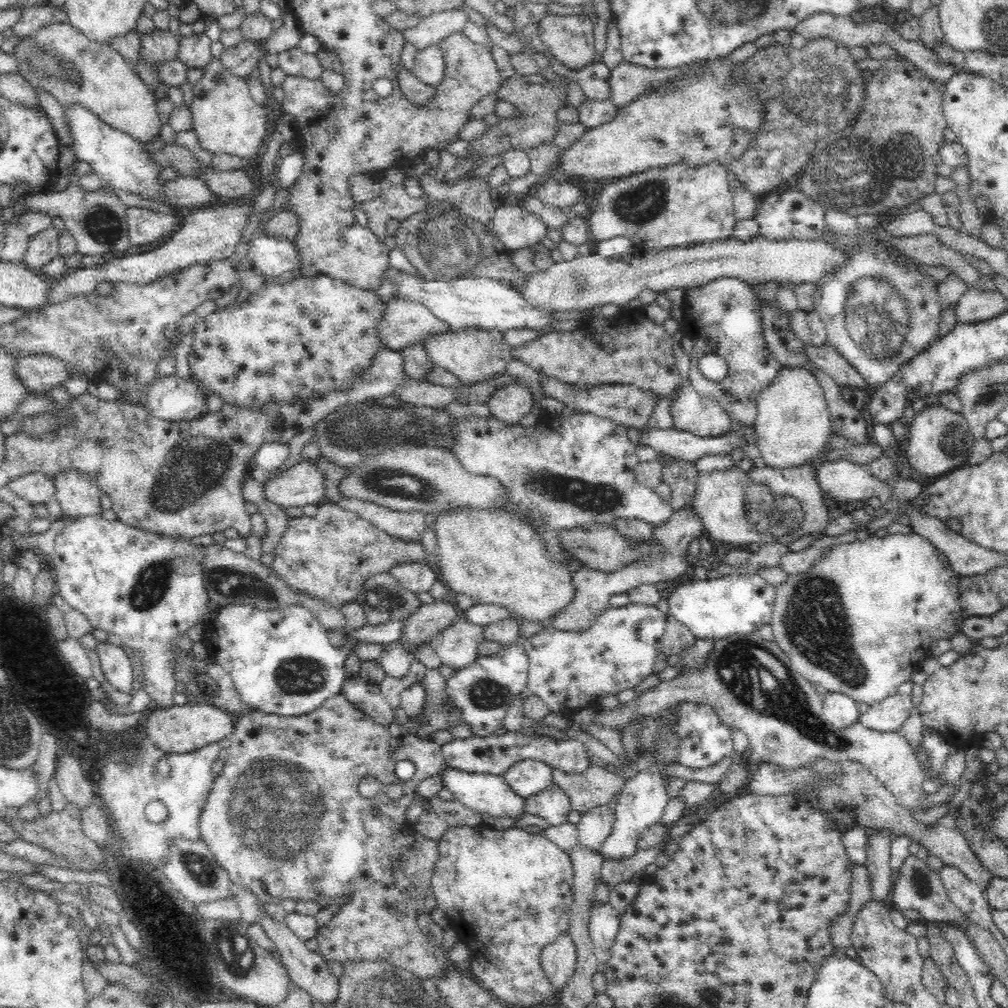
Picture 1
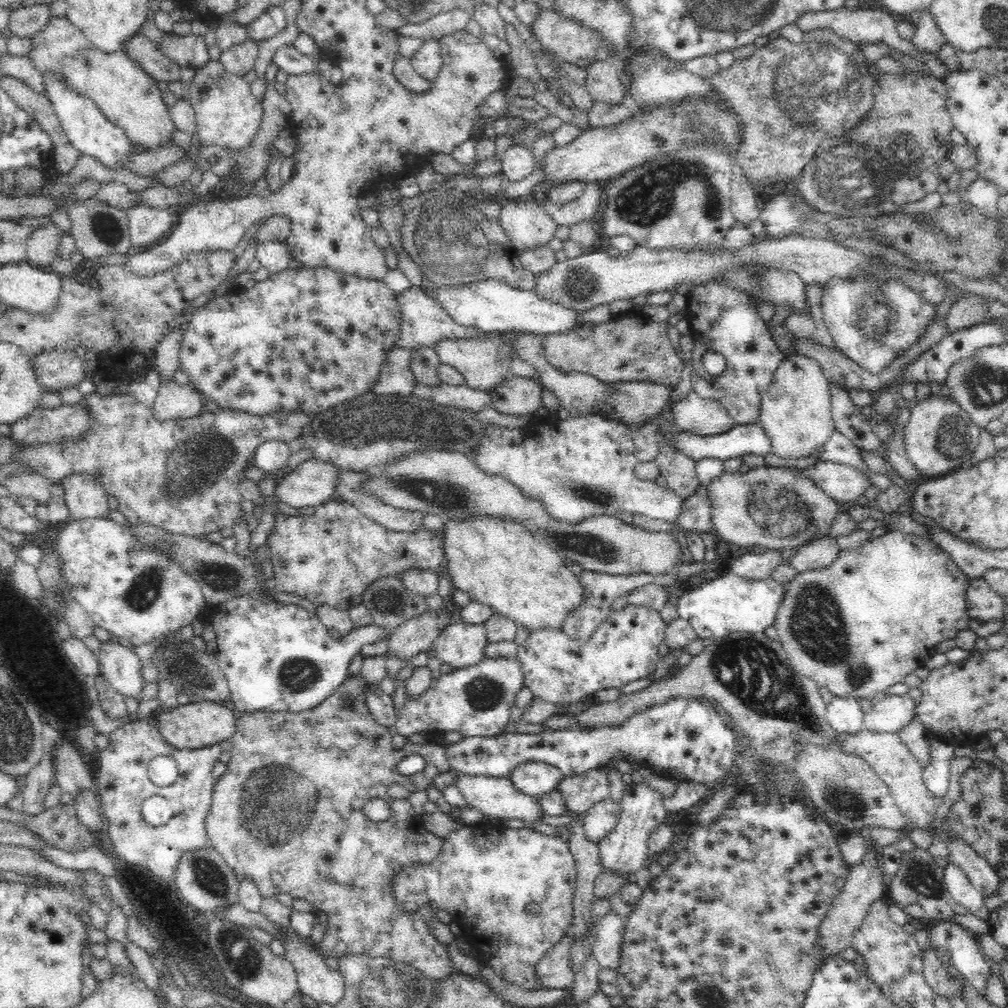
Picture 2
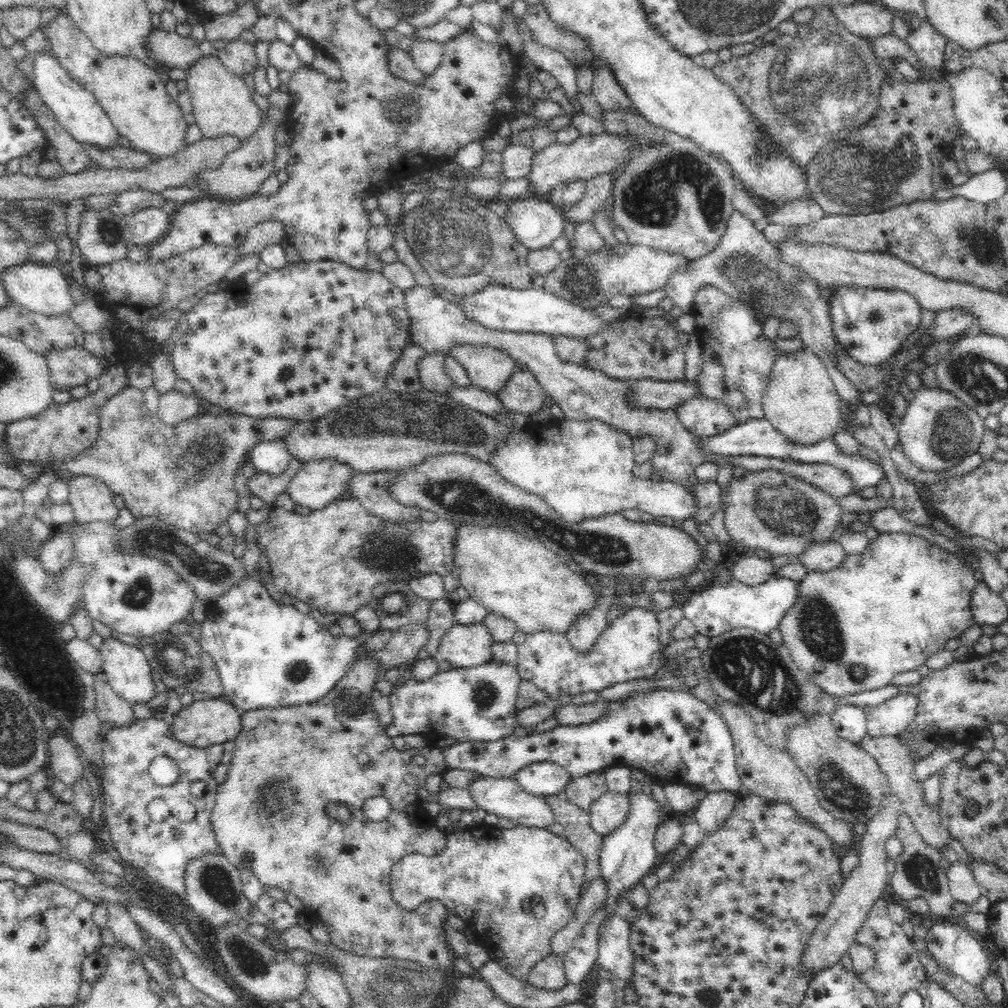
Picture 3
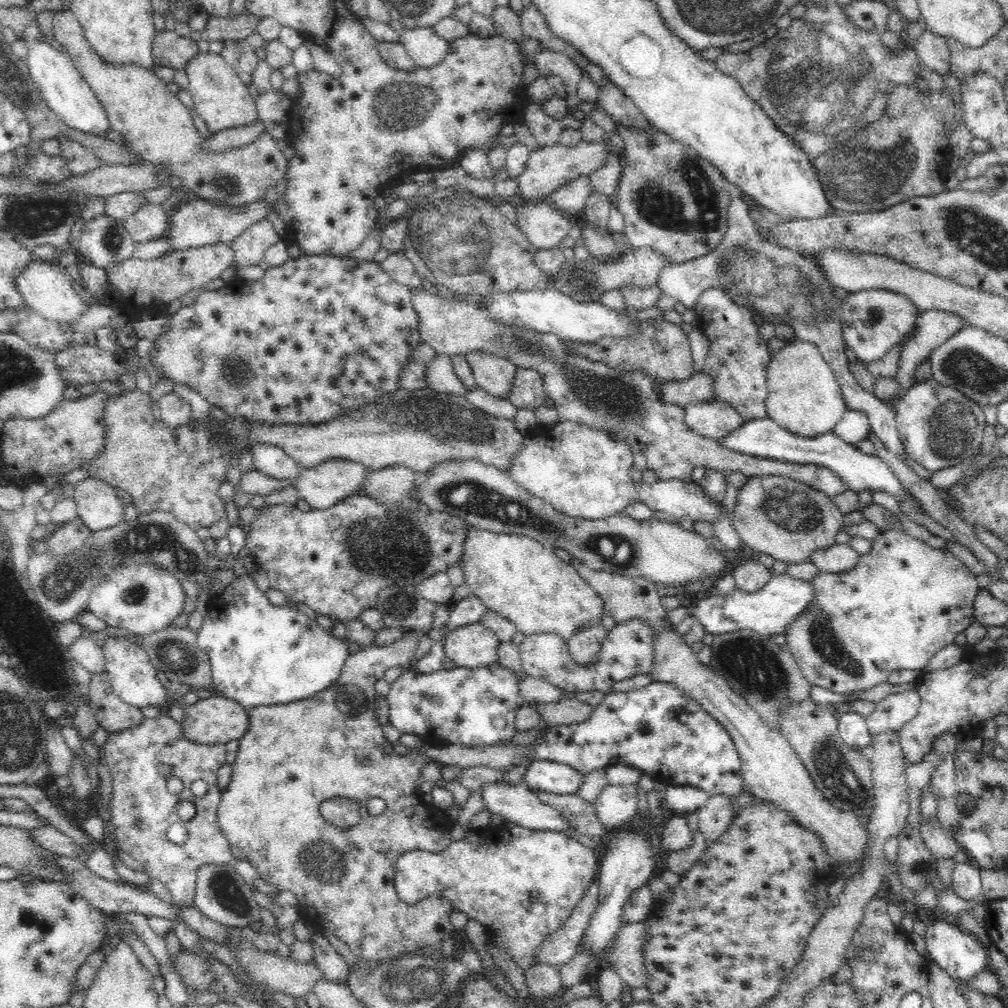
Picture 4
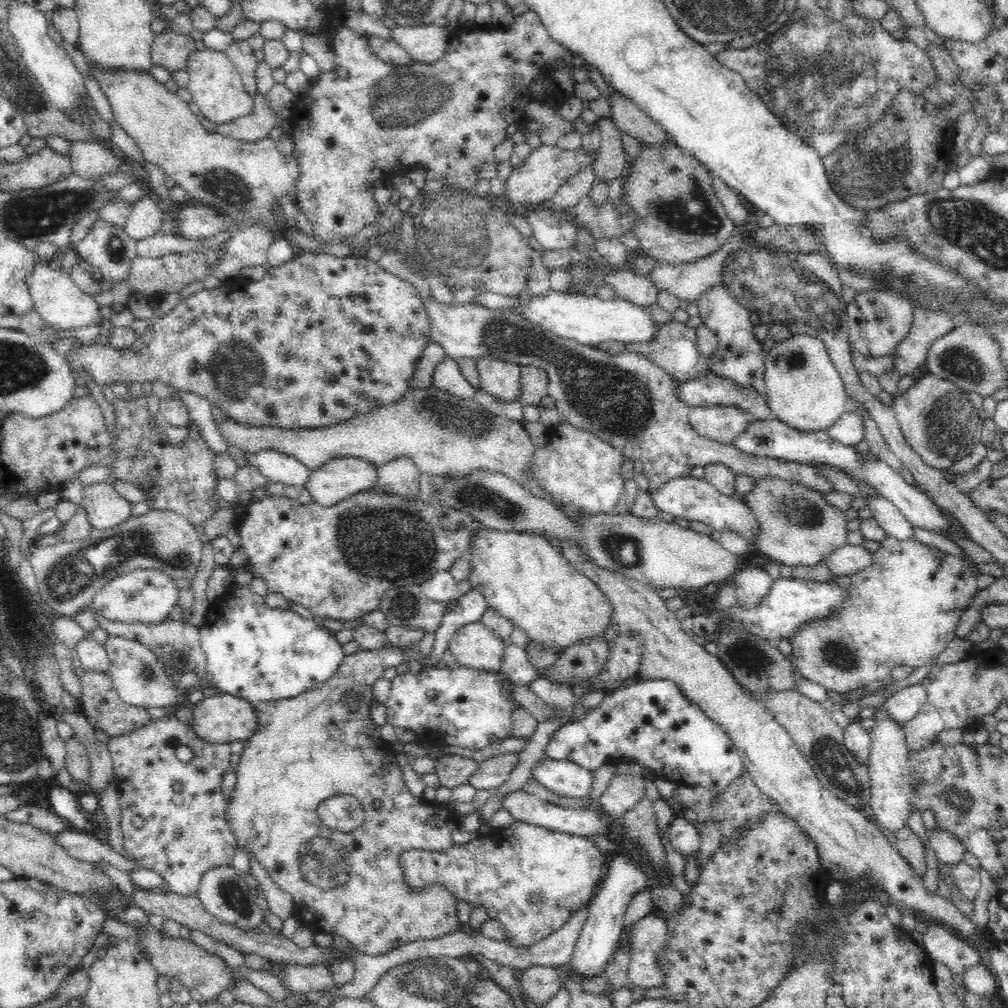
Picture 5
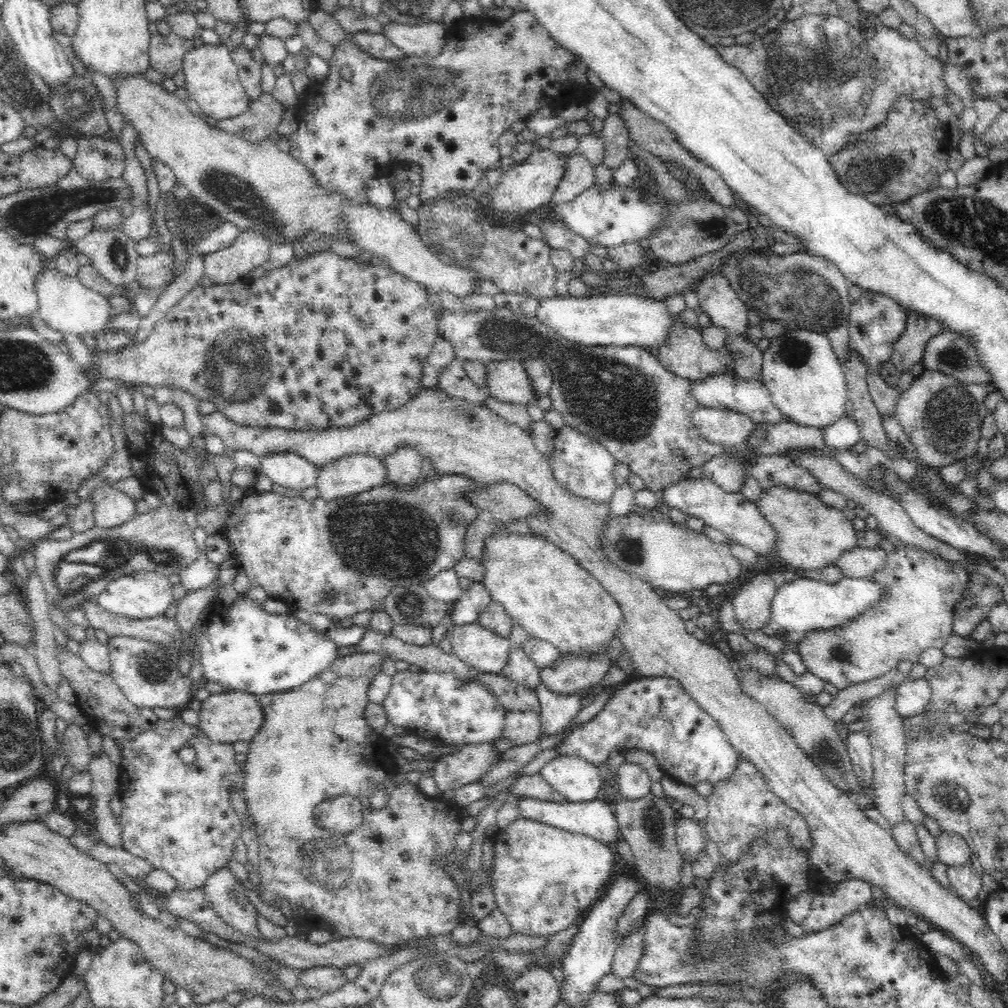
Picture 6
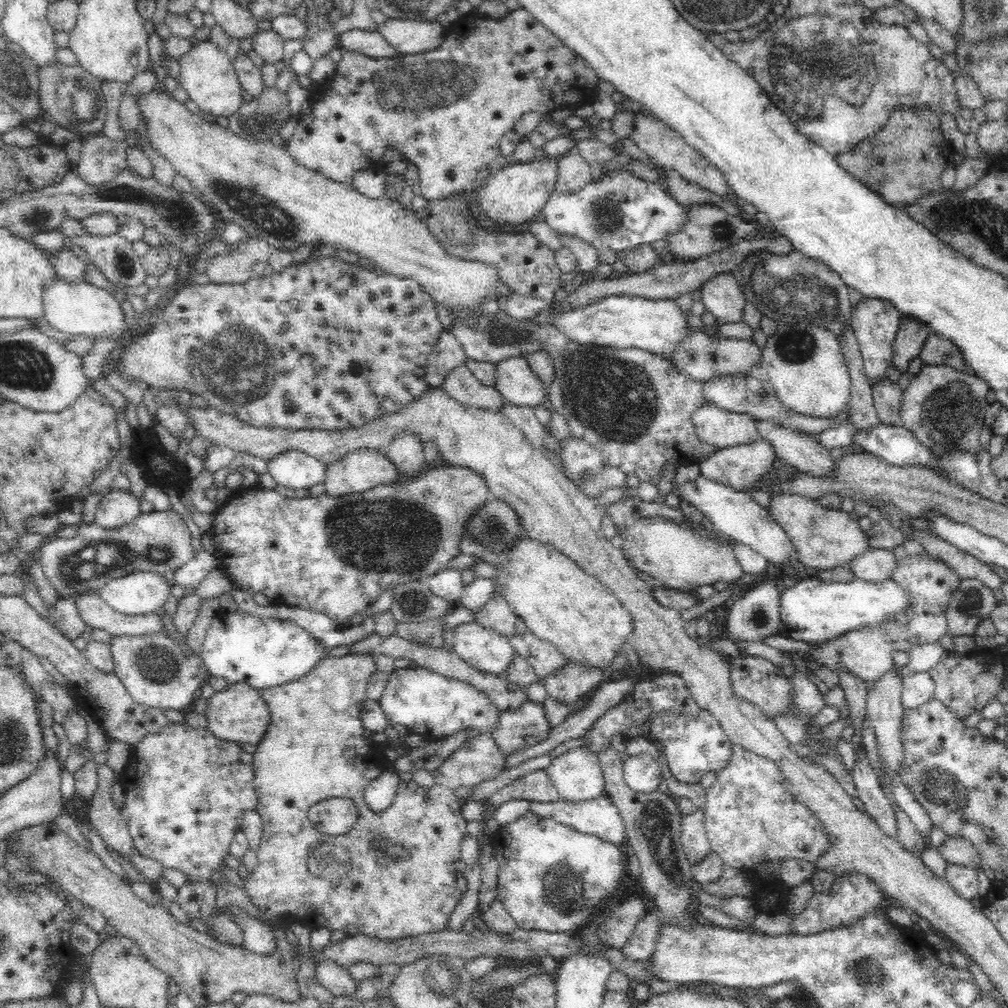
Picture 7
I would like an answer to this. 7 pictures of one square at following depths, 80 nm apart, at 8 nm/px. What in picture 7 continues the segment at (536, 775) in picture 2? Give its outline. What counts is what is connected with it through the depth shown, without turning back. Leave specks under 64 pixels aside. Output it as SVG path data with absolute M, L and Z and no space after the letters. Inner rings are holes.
M586 748L560 754L545 768L550 780L566 802L594 800L606 795L599 755Z

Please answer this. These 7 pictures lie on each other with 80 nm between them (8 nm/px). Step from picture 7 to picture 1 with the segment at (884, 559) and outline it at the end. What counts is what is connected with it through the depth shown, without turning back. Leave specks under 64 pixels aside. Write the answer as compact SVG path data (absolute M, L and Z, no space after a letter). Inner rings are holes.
M857 529L847 531L846 534L838 537L824 537L818 538L812 546L809 546L805 550L800 552L787 553L779 562L779 566L782 570L786 571L786 574L793 575L808 570L818 559L821 559L832 546L838 546L838 544L852 542L856 540Z

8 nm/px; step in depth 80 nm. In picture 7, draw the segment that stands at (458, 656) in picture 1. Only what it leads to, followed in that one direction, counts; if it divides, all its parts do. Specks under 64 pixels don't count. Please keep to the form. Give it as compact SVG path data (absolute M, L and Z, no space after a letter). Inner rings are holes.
M475 620L459 624L453 631L452 650L482 672L502 675L515 659L509 637L484 628Z

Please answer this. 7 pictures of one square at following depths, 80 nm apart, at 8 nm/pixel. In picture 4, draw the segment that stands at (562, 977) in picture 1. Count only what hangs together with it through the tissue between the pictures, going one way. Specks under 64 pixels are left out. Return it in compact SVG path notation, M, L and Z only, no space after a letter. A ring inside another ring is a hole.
M534 963L525 972L527 988L533 998L544 1000L547 996L554 995L564 988L560 970L560 967Z

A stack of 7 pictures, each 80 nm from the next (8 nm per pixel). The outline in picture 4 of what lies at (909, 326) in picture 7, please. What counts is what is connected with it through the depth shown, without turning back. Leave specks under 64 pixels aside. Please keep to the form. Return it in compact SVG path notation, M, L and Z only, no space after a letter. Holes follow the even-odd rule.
M919 310L915 323L902 346L896 378L900 388L906 391L911 387L916 366L927 361L934 348L966 326L960 315L940 310Z

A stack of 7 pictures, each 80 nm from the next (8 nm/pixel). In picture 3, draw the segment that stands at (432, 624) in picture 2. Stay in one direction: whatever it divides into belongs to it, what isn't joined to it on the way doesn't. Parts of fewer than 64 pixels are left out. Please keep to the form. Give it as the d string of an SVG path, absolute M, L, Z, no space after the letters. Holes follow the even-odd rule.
M424 621L423 623L410 623L397 628L393 631L393 637L384 648L378 650L378 652L366 652L365 656L361 659L360 657L355 657L344 676L342 676L336 684L336 687L332 688L332 690L328 692L328 695L322 696L320 700L313 701L312 704L289 705L288 707L282 706L282 708L270 709L258 708L243 713L241 716L241 724L243 727L239 735L233 740L233 757L229 764L227 778L219 784L216 789L215 805L211 814L211 825L215 832L216 839L219 841L221 854L225 855L228 861L230 861L230 864L240 867L246 863L250 866L251 871L256 875L256 878L258 878L258 881L264 888L277 888L285 892L288 891L298 897L304 904L304 909L308 910L308 912L316 912L316 914L318 914L320 921L327 927L330 943L338 949L372 959L390 957L399 960L414 961L418 962L424 968L434 968L438 972L447 974L452 970L453 960L456 956L454 950L447 943L444 933L444 926L446 926L450 913L448 913L448 910L440 901L422 903L416 911L402 909L400 904L396 904L396 900L392 897L390 885L391 870L398 860L412 853L434 856L442 852L447 843L447 833L442 832L435 825L435 817L433 818L424 808L420 808L416 796L416 792L426 786L426 778L428 778L430 774L441 775L448 769L444 760L444 753L442 753L440 747L427 746L418 748L408 746L407 749L403 751L396 750L394 745L392 745L392 737L388 736L385 727L379 723L371 699L372 692L374 692L376 682L378 681L377 664L382 663L388 665L388 668L400 668L401 666L408 665L411 661L415 662L419 650L422 650L422 648L426 646L428 638L430 638L426 624L427 621ZM414 755L424 757L424 764L422 764L422 766L414 766L411 764L411 758ZM376 796L386 797L388 801L390 801L390 805L392 805L392 810L390 810L388 818L380 822L368 820L361 809L365 800ZM337 803L351 806L351 812L353 813L352 818L348 822L330 819L328 813L324 812L324 808L326 808L328 804Z

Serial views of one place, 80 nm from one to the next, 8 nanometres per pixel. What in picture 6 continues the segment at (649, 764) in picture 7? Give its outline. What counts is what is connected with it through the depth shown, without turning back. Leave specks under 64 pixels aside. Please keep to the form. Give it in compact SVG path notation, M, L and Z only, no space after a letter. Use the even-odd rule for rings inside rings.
M622 763L617 770L616 786L619 793L617 795L606 791L603 798L612 803L620 798L642 798L650 793L653 781L648 777L648 772L638 764Z

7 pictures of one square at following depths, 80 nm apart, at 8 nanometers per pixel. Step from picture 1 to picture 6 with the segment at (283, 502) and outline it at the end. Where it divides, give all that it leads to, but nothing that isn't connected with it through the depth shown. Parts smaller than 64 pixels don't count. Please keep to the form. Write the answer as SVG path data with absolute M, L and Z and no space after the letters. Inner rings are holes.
M352 454L320 467L315 487L322 500L336 500L387 485L388 468L372 454Z

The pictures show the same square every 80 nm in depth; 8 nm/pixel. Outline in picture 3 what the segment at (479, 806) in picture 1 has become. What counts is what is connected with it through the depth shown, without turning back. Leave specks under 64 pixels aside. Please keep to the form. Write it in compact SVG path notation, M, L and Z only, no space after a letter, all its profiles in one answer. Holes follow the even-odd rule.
M478 777L470 782L467 788L476 802L477 808L485 810L488 817L491 814L496 814L496 816L513 820L517 825L541 829L546 829L546 826L555 822L555 814L546 799L543 796L524 792L515 778Z

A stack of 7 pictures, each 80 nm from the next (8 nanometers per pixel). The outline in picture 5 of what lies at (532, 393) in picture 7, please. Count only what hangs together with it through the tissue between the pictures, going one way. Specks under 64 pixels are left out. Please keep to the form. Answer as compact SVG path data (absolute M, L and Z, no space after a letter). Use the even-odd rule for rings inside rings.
M482 357L475 359L480 388L506 402L519 401L521 393L521 365L513 362Z

